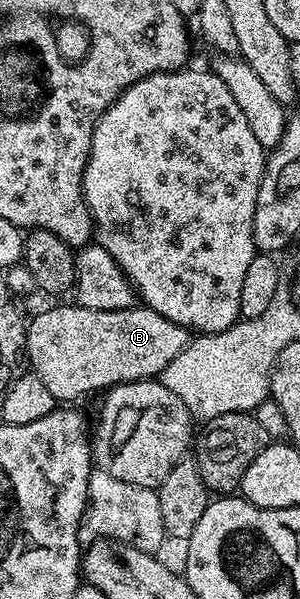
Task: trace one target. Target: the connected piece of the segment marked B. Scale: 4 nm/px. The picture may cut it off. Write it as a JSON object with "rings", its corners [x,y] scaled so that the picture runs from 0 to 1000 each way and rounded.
{"rings":[[[257,508],[180,511],[170,518],[140,518],[113,533],[97,533],[87,548],[83,596],[100,598],[97,616],[160,646],[160,654],[207,674],[247,674],[257,664],[300,658],[310,651],[350,654],[407,638],[467,638],[513,634],[543,621],[563,619],[573,601],[627,569],[617,544],[587,541],[533,521],[483,508],[430,511],[423,518],[310,518]]]}

